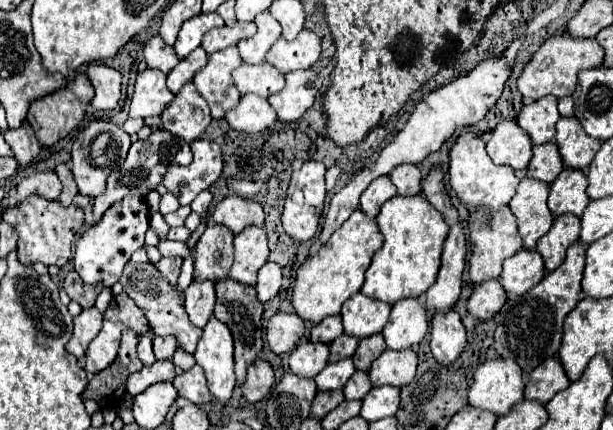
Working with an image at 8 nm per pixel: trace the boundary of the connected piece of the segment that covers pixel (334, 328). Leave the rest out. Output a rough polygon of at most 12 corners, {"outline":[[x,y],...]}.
{"outline":[[339,315],[311,329],[313,343],[331,343],[343,333]]}

